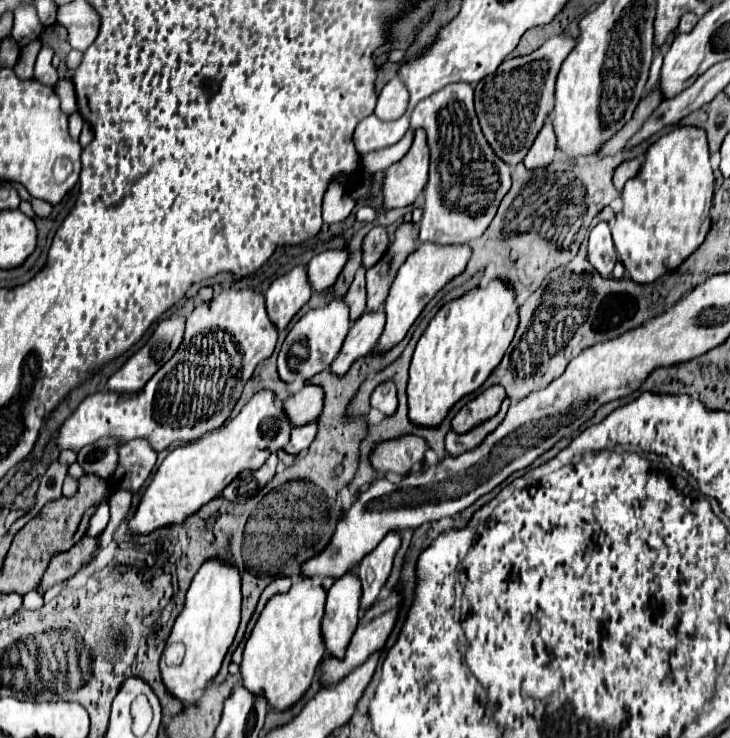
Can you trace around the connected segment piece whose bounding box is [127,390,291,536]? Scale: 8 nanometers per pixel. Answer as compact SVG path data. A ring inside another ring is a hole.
M271 390L255 394L239 416L227 420L223 428L207 432L195 442L175 448L151 478L135 516L129 520L129 536L147 536L159 528L183 524L189 516L197 514L201 506L217 498L223 488L237 478L243 470L257 470L269 454L283 448L289 440L291 426L283 412L281 402Z

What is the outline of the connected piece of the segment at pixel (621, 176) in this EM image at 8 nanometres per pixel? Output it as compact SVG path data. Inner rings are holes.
M629 160L629 162L623 162L623 164L615 170L615 176L613 176L613 184L615 184L615 188L621 192L621 190L623 190L623 184L625 184L627 180L635 178L635 176L639 174L639 170L641 170L639 160Z

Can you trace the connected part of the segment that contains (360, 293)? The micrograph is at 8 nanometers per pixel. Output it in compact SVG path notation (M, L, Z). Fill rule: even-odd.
M361 266L357 270L357 276L355 276L349 292L347 292L347 304L349 304L351 322L355 322L365 312L365 298L367 298L367 292L365 292L365 268Z

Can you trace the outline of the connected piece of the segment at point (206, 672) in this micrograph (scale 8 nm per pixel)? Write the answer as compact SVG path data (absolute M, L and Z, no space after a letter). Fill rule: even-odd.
M207 560L191 582L187 600L185 600L185 608L177 616L177 620L171 628L171 634L167 638L167 644L165 644L161 662L159 662L163 686L169 696L177 698L183 704L183 710L189 706L197 706L201 694L195 694L195 692L205 690L205 686L217 676L221 662L235 638L235 632L239 626L239 616L241 616L241 578L239 578L237 568L229 566L227 562L221 562L221 560Z

